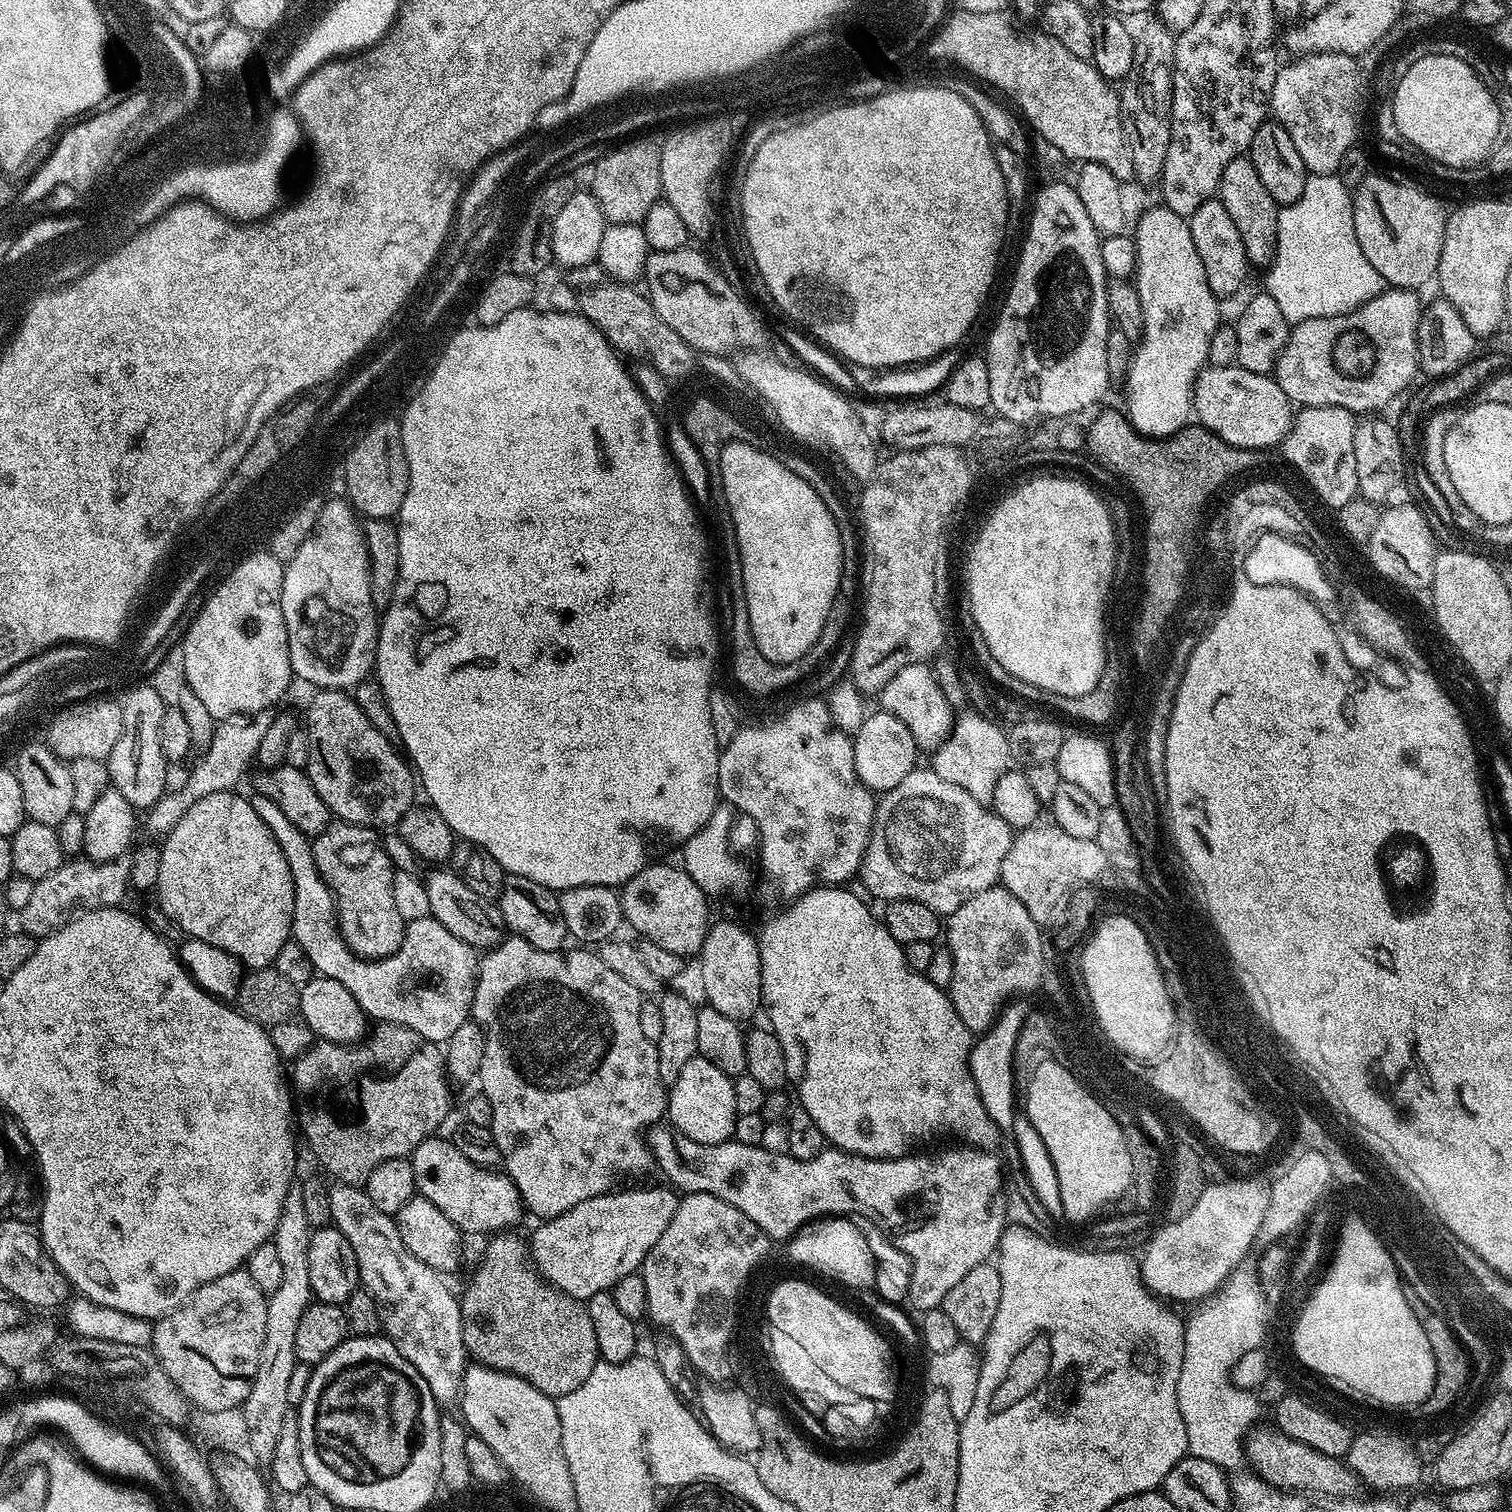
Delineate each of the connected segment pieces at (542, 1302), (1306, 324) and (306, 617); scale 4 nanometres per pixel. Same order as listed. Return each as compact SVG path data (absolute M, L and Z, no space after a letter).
M505 1230L499 1234L493 1235L492 1240L484 1248L484 1257L480 1260L480 1273L473 1278L468 1289L459 1297L461 1308L461 1330L462 1342L465 1344L467 1355L471 1357L475 1363L485 1364L487 1368L493 1368L499 1372L509 1372L518 1378L522 1378L526 1382L530 1382L530 1386L534 1386L538 1390L542 1390L542 1394L559 1398L570 1394L570 1390L578 1390L578 1386L582 1386L582 1382L586 1382L586 1378L590 1378L590 1370L594 1370L594 1366L600 1360L600 1351L598 1350L598 1338L594 1338L594 1322L590 1322L590 1314L588 1313L588 1305L585 1301L575 1300L572 1296L567 1296L564 1292L559 1292L553 1284L548 1283L539 1272L536 1271L531 1259L530 1248L527 1243L524 1244L515 1236L515 1231Z
M1389 287L1387 290L1377 294L1375 298L1366 301L1364 305L1358 306L1352 312L1347 312L1341 316L1317 316L1304 318L1300 325L1293 327L1278 357L1276 357L1274 367L1274 379L1278 382L1278 386L1282 386L1284 393L1288 395L1288 399L1293 405L1313 408L1314 406L1338 406L1345 408L1346 411L1353 414L1372 414L1375 408L1384 408L1415 376L1418 376L1420 366L1420 351L1418 350L1418 342L1416 335L1418 334L1418 326L1420 325L1420 313L1422 311L1422 300L1420 304L1421 293L1416 290L1407 288Z
M328 498L324 501L321 512L318 514L317 522L306 538L302 546L298 546L298 554L284 564L284 581L282 582L282 618L286 622L286 634L288 635L288 653L290 654L290 666L293 677L297 681L305 680L308 684L313 684L316 690L351 690L363 680L369 679L373 675L376 666L376 637L378 635L378 610L370 598L370 562L368 561L368 551L364 541L364 530L358 513L347 499L333 500Z

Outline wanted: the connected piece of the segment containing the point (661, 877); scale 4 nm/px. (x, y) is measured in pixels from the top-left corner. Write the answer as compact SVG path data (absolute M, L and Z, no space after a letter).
M650 862L638 870L638 874L634 874L634 878L627 880L619 889L622 914L624 924L641 932L639 935L643 939L662 946L662 950L670 950L670 954L692 958L704 945L710 927L710 900L683 867L675 866Z

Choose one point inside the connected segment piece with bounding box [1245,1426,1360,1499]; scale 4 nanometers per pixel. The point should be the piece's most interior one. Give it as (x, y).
(1285, 1463)

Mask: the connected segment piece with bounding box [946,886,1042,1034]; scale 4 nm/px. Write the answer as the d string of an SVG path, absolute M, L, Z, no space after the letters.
M997 886L982 890L982 894L974 894L974 898L970 898L970 902L958 906L958 910L951 912L946 917L946 936L947 932L946 947L954 962L954 978L946 989L948 998L958 1014L958 1018L962 1018L962 1022L969 1032L983 1034L995 1023L1006 1007L1000 1001L1004 992L994 990L994 986L996 986L994 978L1012 974L1012 968L1008 968L1008 966L1012 966L1014 956L1018 954L1016 952L1018 946L1026 940L1036 942L1037 938L1042 935L1041 925L1036 924L1034 918L1030 918L1030 910L1026 910L1026 906L1022 906L1022 902L1018 902L1018 898L1014 898L1014 894L1010 894L1003 886Z

